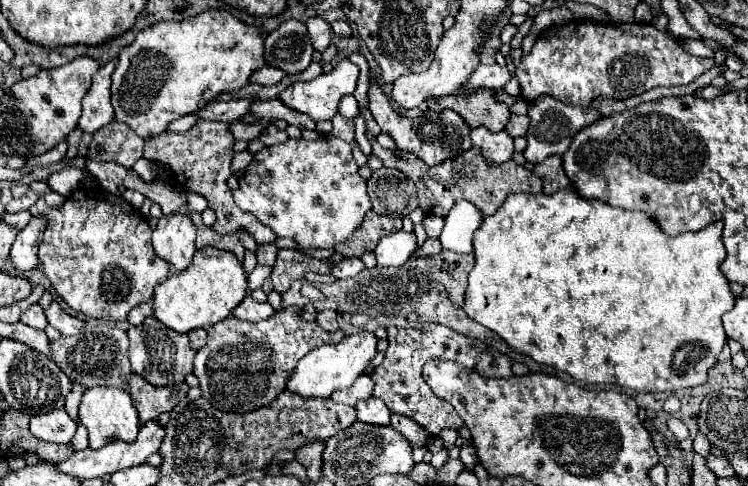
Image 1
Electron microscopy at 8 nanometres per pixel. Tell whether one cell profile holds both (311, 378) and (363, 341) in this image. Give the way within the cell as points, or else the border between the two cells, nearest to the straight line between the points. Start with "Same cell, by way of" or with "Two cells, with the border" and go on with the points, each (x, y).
Same cell, by way of (361, 349)

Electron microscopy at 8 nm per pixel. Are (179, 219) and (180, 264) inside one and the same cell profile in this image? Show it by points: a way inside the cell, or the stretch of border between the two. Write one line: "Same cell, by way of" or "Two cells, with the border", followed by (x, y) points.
Same cell, by way of (173, 232)

